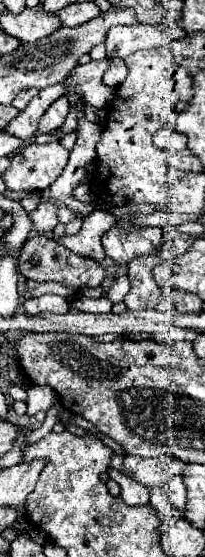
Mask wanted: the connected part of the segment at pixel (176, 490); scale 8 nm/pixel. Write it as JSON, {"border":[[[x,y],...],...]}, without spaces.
{"border":[[[173,475],[165,485],[163,485],[163,491],[167,493],[169,501],[173,505],[177,505],[179,509],[185,509],[185,483],[181,479],[181,475]]]}

